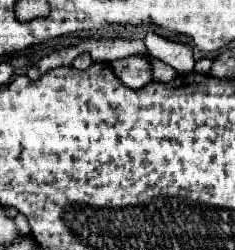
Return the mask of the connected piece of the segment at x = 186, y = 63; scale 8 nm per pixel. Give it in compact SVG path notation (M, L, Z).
M153 31L147 33L145 45L149 55L161 59L163 63L171 65L179 73L191 73L195 59L193 59L193 49L189 43L177 43L171 39L165 39Z

